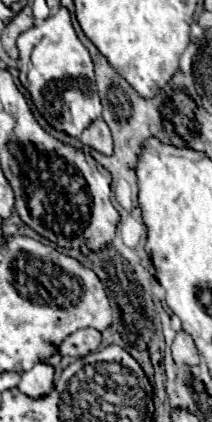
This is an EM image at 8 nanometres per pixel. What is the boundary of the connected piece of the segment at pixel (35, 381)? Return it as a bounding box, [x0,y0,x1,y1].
[18,362,54,398]

